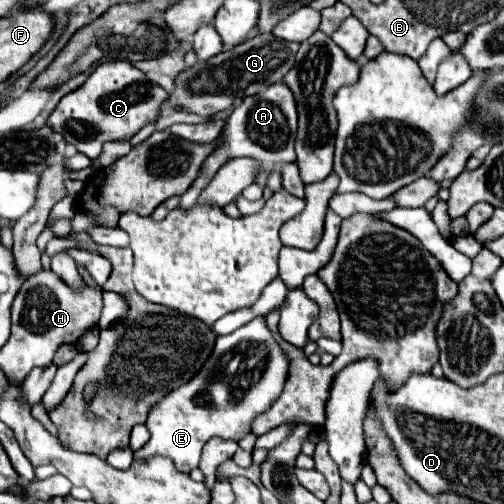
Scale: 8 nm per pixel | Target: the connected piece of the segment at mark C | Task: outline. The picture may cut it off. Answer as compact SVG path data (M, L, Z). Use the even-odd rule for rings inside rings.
M104 62L80 88L66 94L58 102L48 118L48 124L56 132L62 132L66 142L74 144L78 152L96 160L102 154L106 142L128 140L146 124L156 122L160 118L160 108L168 96L170 94L162 86L150 82L146 74L130 62Z

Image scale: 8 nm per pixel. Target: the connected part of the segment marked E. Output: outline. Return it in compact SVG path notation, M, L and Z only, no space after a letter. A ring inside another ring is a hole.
M266 316L250 320L232 334L218 336L204 368L186 384L168 392L162 400L158 400L158 404L154 404L146 420L150 440L134 452L134 460L168 456L180 472L192 472L198 468L202 448L210 438L220 436L238 442L250 434L250 422L272 408L284 388L286 376L288 360L270 332ZM224 354L230 354L230 360L220 364L220 356Z

